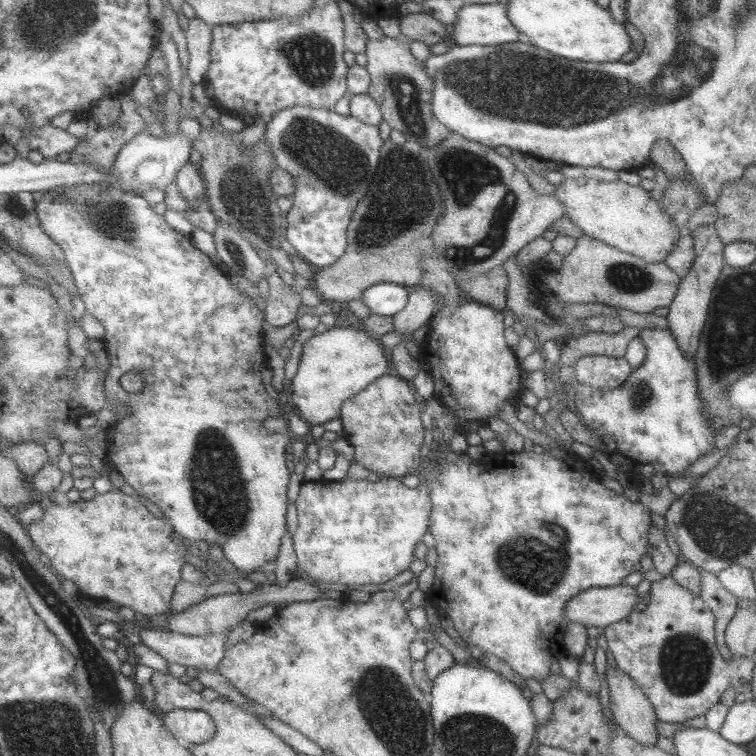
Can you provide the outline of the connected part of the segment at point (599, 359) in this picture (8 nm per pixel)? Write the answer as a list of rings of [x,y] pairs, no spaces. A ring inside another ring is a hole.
[[[600,354],[580,356],[572,367],[576,382],[601,392],[617,388],[632,371],[622,356],[610,357]]]

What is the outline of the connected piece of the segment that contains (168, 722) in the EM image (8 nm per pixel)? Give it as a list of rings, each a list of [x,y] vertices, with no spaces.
[[[176,709],[162,717],[165,727],[189,746],[209,743],[218,732],[216,720],[203,710]]]

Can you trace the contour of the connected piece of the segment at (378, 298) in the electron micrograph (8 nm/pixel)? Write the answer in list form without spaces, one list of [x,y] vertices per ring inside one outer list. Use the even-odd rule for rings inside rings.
[[[377,283],[370,286],[362,296],[369,315],[392,316],[407,302],[408,293],[404,285]]]

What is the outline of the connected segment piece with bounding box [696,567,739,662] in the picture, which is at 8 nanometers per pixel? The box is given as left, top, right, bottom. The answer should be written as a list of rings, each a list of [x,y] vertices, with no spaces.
[[[699,567],[696,569],[700,576],[698,595],[713,613],[715,619],[714,643],[719,654],[727,662],[732,654],[730,648],[727,648],[727,645],[724,643],[724,630],[738,608],[737,603],[739,599],[721,586],[716,574],[704,571]]]

